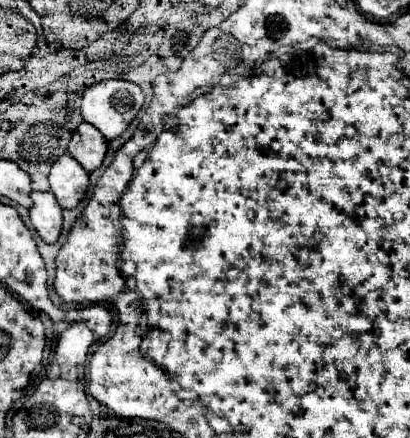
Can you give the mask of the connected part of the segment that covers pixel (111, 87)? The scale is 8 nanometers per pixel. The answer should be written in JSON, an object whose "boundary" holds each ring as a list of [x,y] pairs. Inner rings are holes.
{"boundary":[[[109,79],[109,81],[101,81],[91,85],[85,93],[83,93],[83,103],[81,103],[81,115],[87,123],[91,123],[93,127],[97,127],[109,141],[119,137],[129,123],[137,117],[139,109],[143,107],[143,91],[131,83],[131,81],[123,81],[123,79]]]}

